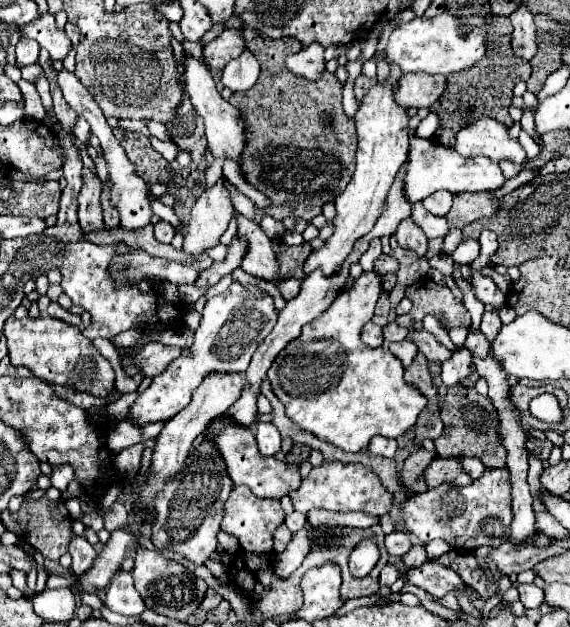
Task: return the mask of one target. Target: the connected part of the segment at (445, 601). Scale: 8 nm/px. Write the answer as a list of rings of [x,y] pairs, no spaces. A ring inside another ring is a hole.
[[[451,592],[442,598],[437,598],[437,597],[430,595],[430,599],[435,602],[438,602],[440,605],[442,605],[448,609],[451,609],[453,611],[461,611],[462,610],[457,601],[457,598]]]

